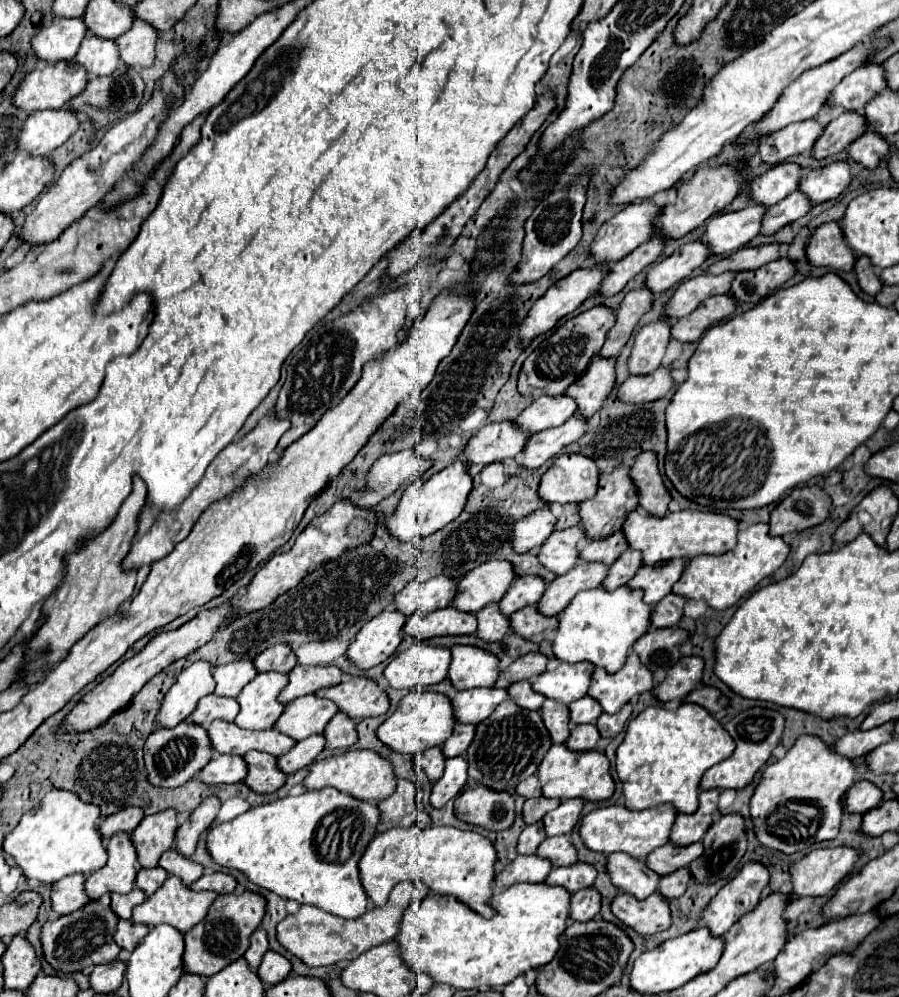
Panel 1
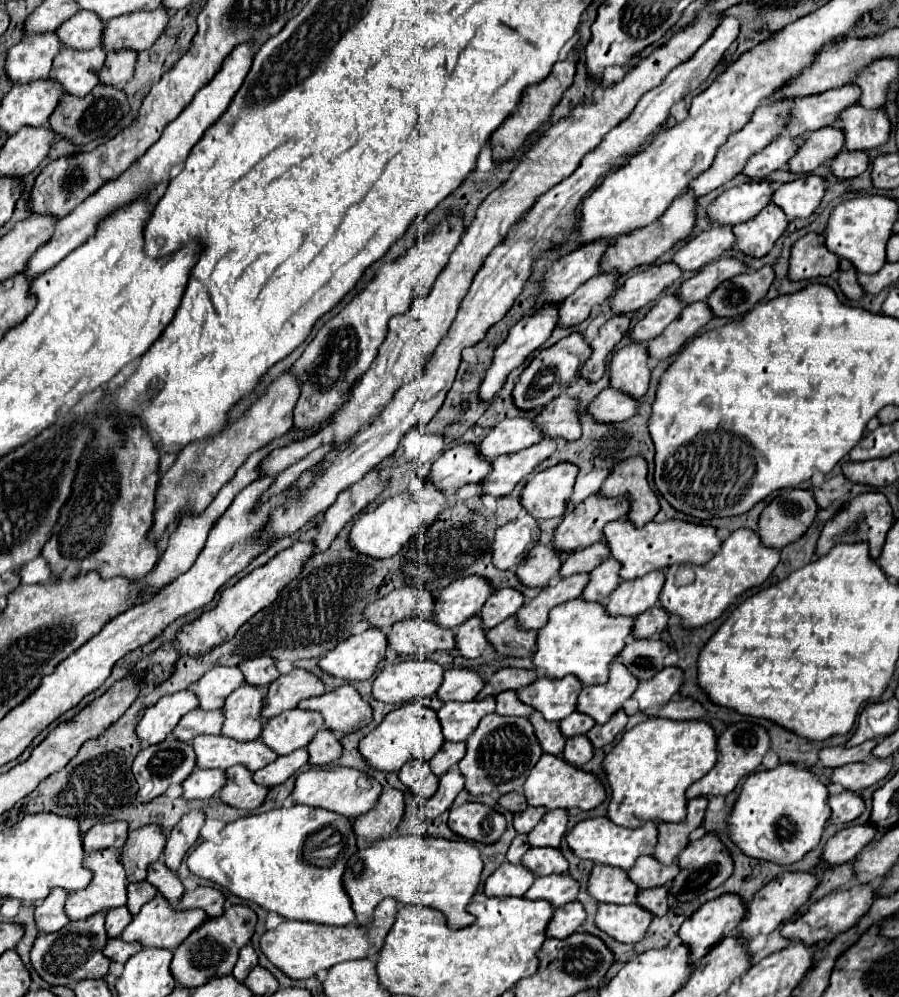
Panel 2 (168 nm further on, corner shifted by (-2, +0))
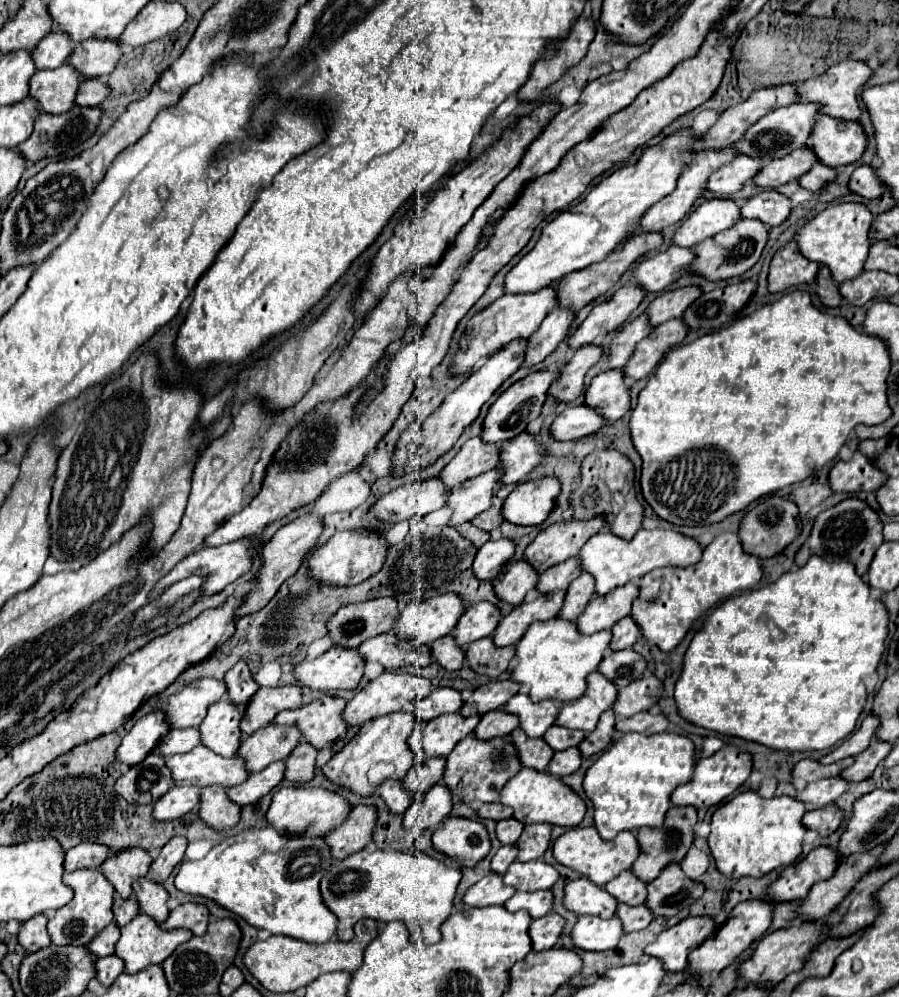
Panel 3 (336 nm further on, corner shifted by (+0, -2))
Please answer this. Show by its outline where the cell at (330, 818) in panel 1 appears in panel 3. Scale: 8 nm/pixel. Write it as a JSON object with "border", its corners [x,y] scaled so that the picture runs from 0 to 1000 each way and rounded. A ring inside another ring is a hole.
{"border":[[[291,828],[271,832],[265,841],[258,839],[249,843],[247,847],[238,849],[225,863],[202,865],[194,881],[194,889],[205,897],[238,903],[242,909],[271,921],[278,929],[287,933],[298,933],[307,939],[323,939],[343,947],[360,947],[374,939],[374,919],[369,919],[369,915],[360,911],[354,887],[369,865],[372,863],[369,859],[365,859],[365,851],[360,851],[360,841],[323,839]]]}

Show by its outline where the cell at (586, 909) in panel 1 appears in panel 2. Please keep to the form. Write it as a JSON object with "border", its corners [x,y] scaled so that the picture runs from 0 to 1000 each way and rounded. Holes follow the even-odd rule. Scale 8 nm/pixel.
{"border":[[[643,903],[632,905],[630,909],[623,909],[616,913],[616,921],[612,923],[612,929],[610,929],[610,939],[630,941],[630,939],[638,937],[641,931],[647,929],[650,923],[652,923],[650,909]]]}

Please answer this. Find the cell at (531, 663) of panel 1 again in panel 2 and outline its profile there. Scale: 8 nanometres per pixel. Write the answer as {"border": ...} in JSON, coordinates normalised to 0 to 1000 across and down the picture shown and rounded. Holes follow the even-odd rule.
{"border":[[[558,670],[554,672],[543,686],[532,694],[532,700],[554,698],[561,692],[578,692],[596,682],[596,672],[581,672],[581,670]]]}

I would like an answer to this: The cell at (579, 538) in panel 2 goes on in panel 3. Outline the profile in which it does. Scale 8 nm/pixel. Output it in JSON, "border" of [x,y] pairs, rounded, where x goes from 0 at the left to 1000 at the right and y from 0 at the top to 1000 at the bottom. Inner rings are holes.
{"border":[[[667,518],[652,524],[623,522],[612,526],[585,548],[583,564],[587,564],[596,574],[605,574],[607,570],[641,558],[641,554],[645,554],[645,550],[670,530],[672,522],[667,522]]]}

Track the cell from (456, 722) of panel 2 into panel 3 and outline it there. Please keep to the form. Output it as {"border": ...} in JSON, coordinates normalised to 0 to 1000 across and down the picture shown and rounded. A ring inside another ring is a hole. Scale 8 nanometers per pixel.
{"border":[[[509,714],[498,718],[487,718],[485,722],[478,722],[469,728],[469,732],[461,738],[456,738],[454,746],[463,758],[469,762],[474,760],[492,760],[503,754],[503,750],[525,736],[525,730],[529,730],[534,718],[516,720]]]}

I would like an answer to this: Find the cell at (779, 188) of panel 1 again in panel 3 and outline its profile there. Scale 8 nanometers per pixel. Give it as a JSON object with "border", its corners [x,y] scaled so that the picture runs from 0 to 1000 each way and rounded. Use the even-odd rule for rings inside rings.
{"border":[[[785,201],[765,219],[761,219],[759,227],[750,233],[745,245],[756,249],[768,249],[779,241],[785,241],[808,229],[814,229],[823,221],[821,205],[814,201]]]}

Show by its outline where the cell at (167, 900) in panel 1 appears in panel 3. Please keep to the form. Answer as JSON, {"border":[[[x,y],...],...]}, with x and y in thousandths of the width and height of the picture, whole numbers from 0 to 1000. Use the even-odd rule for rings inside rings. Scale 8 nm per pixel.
{"border":[[[154,917],[136,931],[136,939],[129,945],[129,959],[138,963],[138,975],[151,977],[169,967],[182,965],[196,949],[211,943],[214,937],[205,931],[182,935],[167,919]]]}

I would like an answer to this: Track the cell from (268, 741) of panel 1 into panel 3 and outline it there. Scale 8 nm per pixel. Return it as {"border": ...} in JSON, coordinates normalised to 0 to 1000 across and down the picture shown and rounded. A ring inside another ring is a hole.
{"border":[[[225,746],[207,756],[185,760],[185,768],[191,774],[194,788],[249,788],[258,790],[276,780],[271,764],[260,760],[238,758]]]}

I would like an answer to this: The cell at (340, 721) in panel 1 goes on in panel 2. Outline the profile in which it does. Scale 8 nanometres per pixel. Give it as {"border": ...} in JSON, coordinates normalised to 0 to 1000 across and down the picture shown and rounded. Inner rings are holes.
{"border":[[[356,732],[347,744],[343,746],[343,756],[345,756],[345,766],[367,766],[369,762],[376,762],[383,754],[383,748],[378,740],[374,740],[372,732]]]}

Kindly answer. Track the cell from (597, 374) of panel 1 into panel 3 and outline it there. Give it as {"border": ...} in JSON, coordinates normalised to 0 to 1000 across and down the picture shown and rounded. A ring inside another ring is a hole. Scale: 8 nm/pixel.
{"border":[[[581,433],[578,437],[556,445],[556,485],[574,485],[585,475],[598,467],[605,459],[603,447],[598,443],[598,437],[590,433]]]}

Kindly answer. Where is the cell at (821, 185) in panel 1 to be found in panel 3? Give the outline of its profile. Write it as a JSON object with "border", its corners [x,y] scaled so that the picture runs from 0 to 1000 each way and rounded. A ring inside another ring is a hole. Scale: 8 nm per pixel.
{"border":[[[848,191],[828,205],[823,205],[825,219],[839,219],[852,225],[854,229],[868,227],[879,215],[879,201],[863,191]]]}

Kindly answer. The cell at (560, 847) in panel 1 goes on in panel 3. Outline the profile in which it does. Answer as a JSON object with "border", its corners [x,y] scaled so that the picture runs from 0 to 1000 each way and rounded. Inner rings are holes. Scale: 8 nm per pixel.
{"border":[[[592,863],[592,865],[570,865],[565,869],[565,875],[558,879],[558,885],[563,889],[570,889],[572,893],[581,895],[596,895],[596,893],[612,893],[616,885],[621,883],[621,875],[603,865],[603,863]]]}

